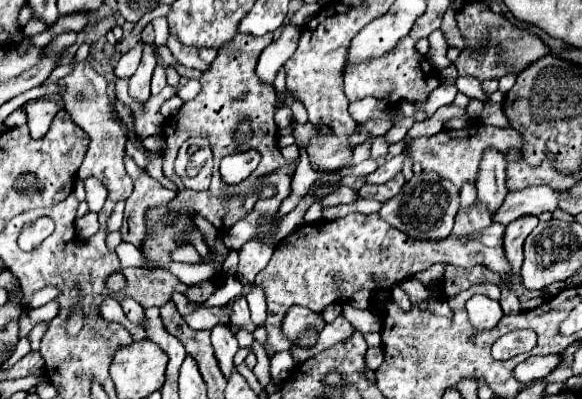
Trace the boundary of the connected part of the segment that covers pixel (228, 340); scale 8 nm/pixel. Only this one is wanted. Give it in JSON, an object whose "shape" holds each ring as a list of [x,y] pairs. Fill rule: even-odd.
{"shape":[[[216,325],[212,329],[212,347],[214,347],[214,355],[220,363],[220,371],[228,379],[228,375],[232,375],[232,367],[234,367],[232,357],[238,351],[238,343],[230,331],[230,325]]]}

